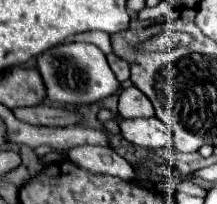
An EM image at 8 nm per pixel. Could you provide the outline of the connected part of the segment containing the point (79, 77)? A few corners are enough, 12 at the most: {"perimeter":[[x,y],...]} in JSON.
{"perimeter":[[90,43],[36,57],[50,101],[94,103],[120,85]]}

